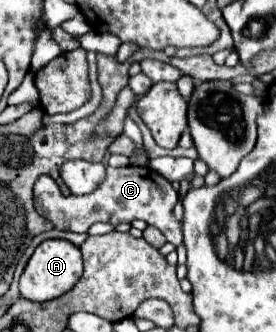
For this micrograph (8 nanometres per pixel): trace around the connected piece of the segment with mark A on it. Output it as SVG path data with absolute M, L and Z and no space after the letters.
M44 240L34 250L32 258L28 260L28 264L20 276L20 294L22 294L22 298L32 300L32 302L54 300L54 298L66 294L68 290L72 290L72 286L78 282L80 276L82 276L80 248L70 244L68 240Z

